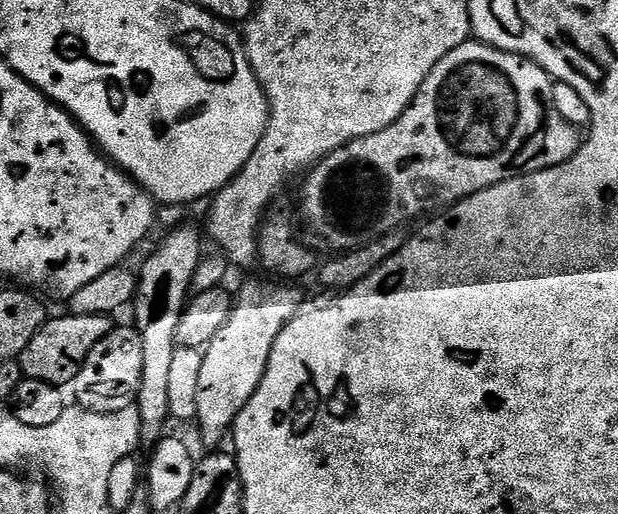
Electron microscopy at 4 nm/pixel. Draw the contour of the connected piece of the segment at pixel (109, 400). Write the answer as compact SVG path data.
M117 324L86 355L78 375L70 386L71 392L76 392L75 404L82 409L95 413L117 413L126 407L135 405L136 396L142 387L142 335L131 324Z

